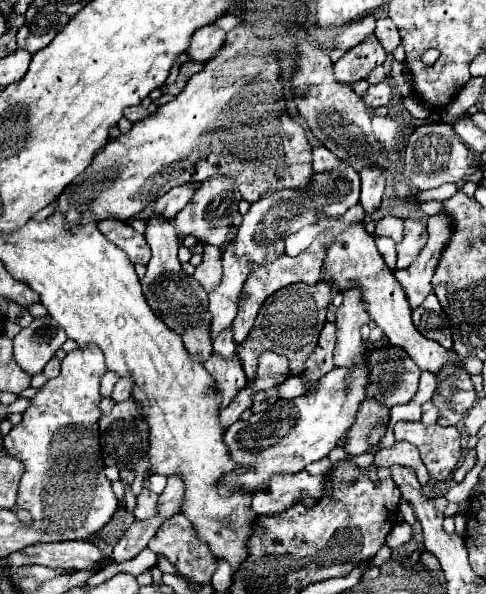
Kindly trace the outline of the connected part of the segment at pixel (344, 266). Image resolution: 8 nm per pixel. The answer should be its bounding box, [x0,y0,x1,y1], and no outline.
[325,224,463,374]

